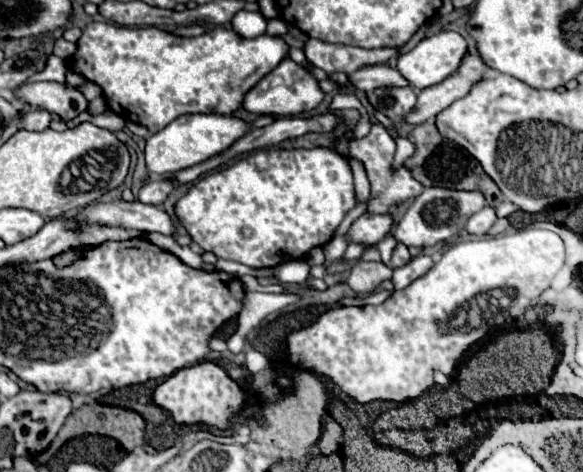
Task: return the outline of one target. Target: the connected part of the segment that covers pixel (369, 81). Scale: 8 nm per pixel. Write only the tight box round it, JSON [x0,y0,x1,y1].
[330,65,408,91]

